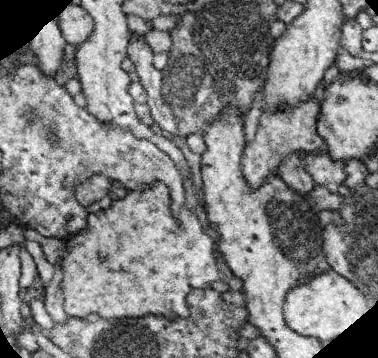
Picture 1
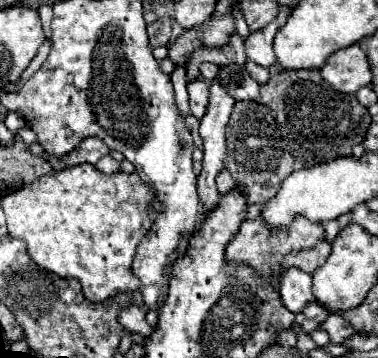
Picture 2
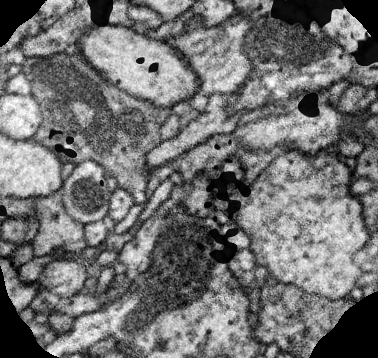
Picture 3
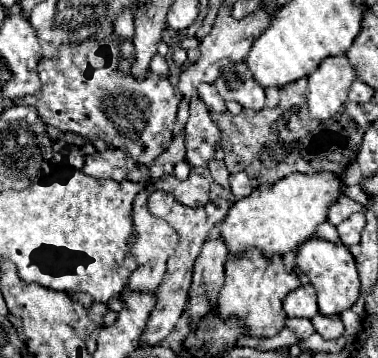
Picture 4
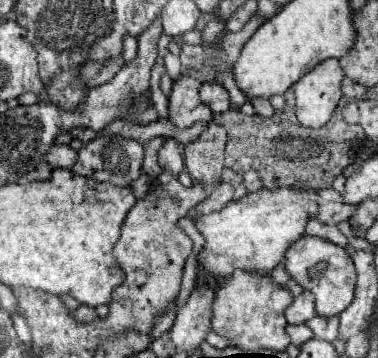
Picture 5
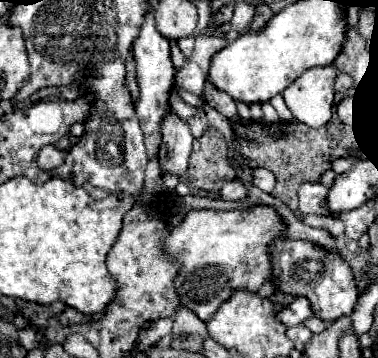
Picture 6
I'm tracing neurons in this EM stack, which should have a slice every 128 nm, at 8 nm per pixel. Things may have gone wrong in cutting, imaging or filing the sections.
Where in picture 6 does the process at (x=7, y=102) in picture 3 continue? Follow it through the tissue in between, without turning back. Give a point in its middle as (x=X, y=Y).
(x=311, y=98)

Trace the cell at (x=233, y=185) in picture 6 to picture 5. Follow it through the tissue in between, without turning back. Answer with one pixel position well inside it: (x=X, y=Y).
(x=224, y=196)

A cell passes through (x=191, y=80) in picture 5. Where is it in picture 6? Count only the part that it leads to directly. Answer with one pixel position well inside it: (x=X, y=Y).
(x=175, y=148)

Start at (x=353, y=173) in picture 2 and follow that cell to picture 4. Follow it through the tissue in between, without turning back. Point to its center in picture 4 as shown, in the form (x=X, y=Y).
(x=279, y=219)

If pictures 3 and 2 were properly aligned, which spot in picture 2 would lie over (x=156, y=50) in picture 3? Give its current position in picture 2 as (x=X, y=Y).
(x=303, y=224)

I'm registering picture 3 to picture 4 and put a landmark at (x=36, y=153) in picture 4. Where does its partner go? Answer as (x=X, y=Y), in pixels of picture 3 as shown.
(x=271, y=301)

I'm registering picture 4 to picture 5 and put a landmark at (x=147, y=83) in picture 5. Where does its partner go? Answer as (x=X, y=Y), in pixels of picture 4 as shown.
(x=147, y=83)

